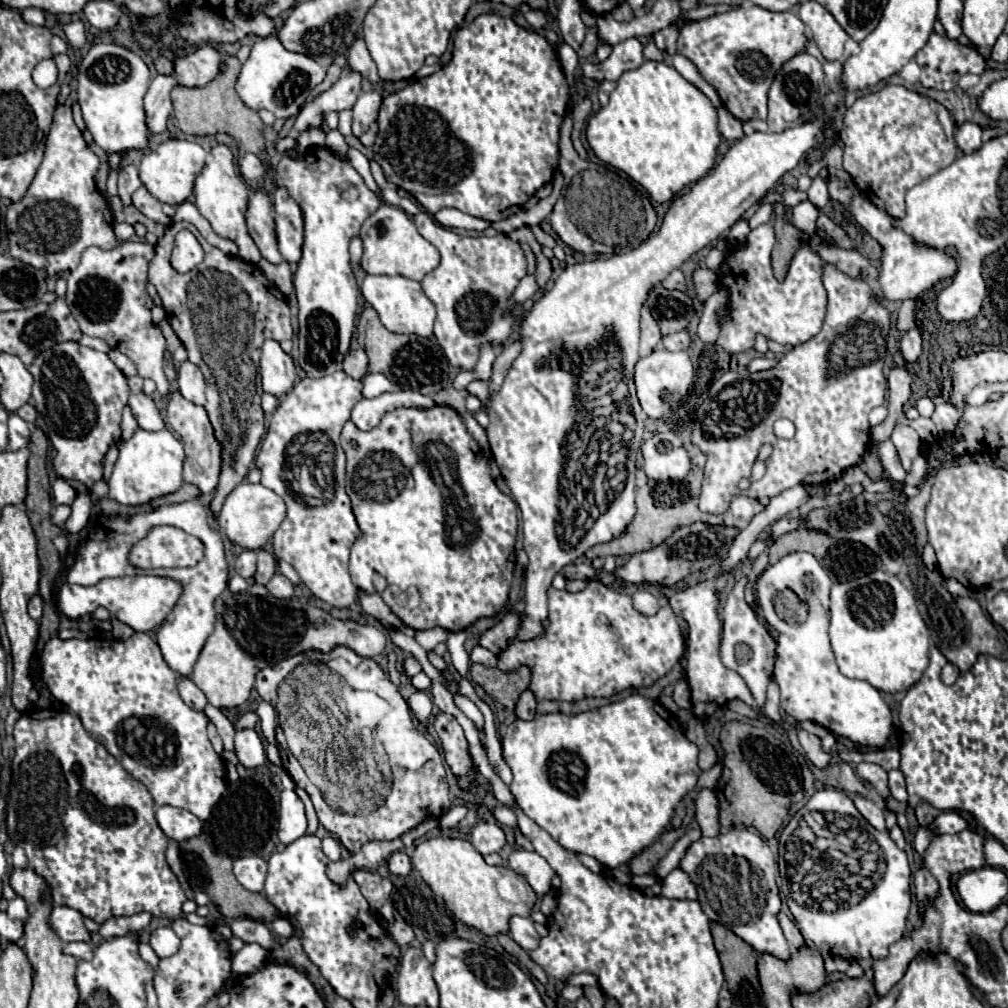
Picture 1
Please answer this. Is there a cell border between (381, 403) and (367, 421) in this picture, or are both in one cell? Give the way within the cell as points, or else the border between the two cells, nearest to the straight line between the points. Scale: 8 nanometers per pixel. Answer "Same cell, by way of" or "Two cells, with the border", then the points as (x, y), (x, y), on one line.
Same cell, by way of (370, 410)

